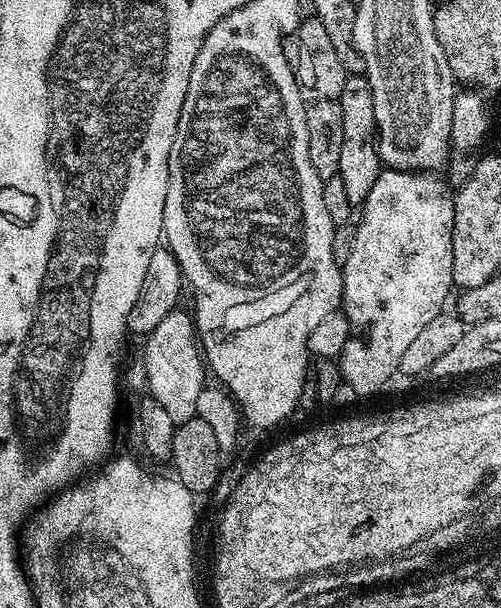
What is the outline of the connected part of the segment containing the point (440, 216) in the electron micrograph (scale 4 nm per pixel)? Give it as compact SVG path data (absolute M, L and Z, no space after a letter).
M383 168L379 172L376 183L372 183L372 191L368 191L368 199L360 206L360 217L362 222L357 222L355 231L355 246L352 247L352 255L349 256L347 265L342 267L342 304L346 317L350 321L352 335L344 343L340 358L342 380L354 393L362 397L370 397L378 393L382 388L389 386L395 372L399 370L398 364L404 355L404 351L416 340L416 334L421 331L436 315L447 308L446 300L450 297L450 289L455 288L452 279L452 231L454 230L454 197L437 181L437 176L425 175L420 171L403 171L400 169Z

